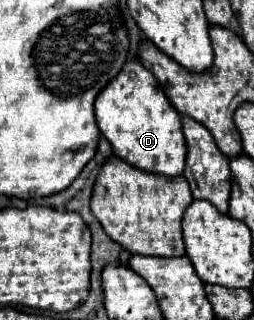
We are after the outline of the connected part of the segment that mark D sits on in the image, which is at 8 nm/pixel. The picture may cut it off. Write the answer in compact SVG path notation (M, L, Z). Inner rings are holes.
M128 60L118 76L106 86L94 102L94 114L102 136L110 142L114 154L136 168L154 174L182 174L186 160L186 142L180 114L166 98L162 86L150 70L138 60Z

